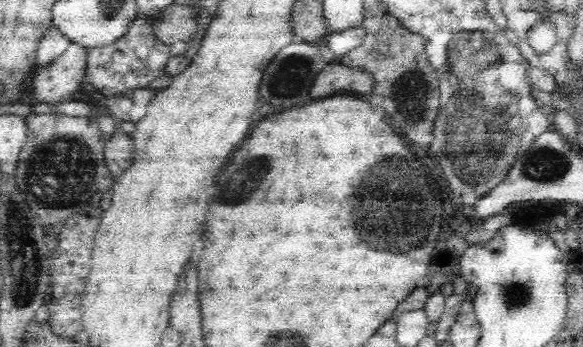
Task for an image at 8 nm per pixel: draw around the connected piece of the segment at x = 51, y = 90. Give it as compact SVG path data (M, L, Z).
M72 43L67 51L58 56L49 66L37 68L30 82L33 100L51 104L52 109L71 94L81 90L86 82L89 49Z

